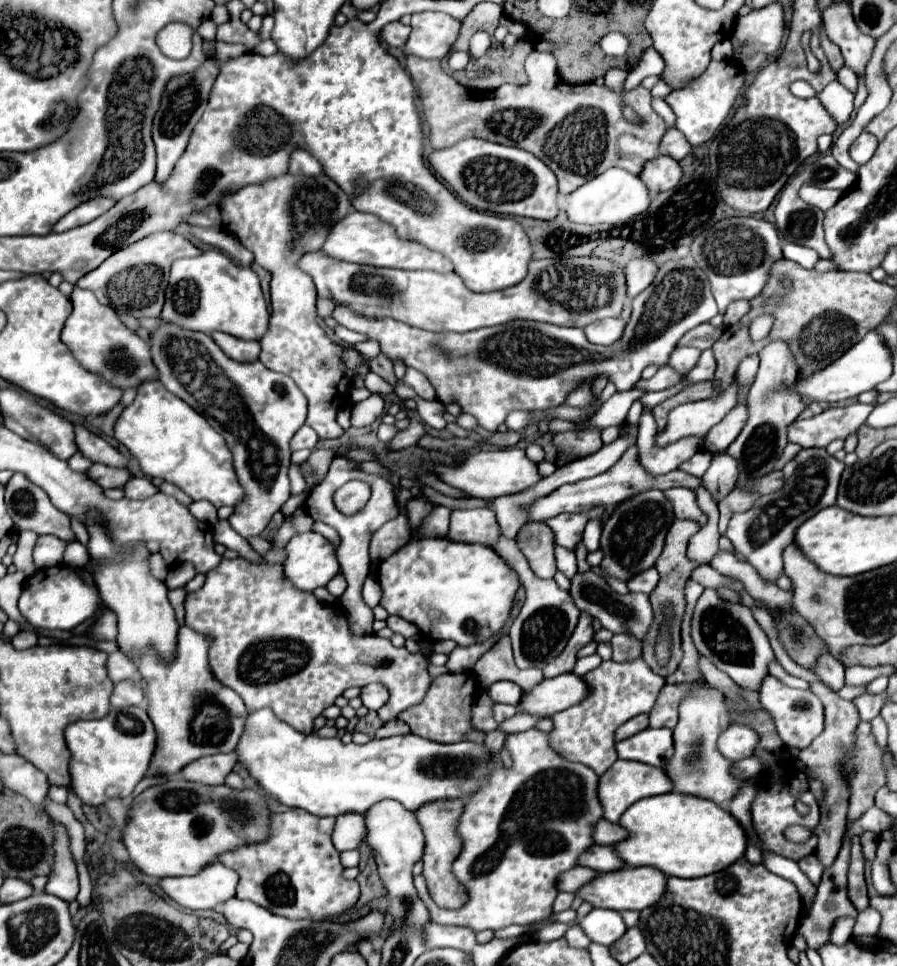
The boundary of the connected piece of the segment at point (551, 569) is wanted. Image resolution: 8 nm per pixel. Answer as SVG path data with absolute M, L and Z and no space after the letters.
M525 524L517 534L517 546L539 578L555 576L555 534L547 524Z

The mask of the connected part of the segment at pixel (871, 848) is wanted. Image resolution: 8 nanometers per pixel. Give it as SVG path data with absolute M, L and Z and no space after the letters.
M865 832L861 836L861 846L863 846L863 854L867 860L875 858L875 848L877 848L877 834L873 832Z

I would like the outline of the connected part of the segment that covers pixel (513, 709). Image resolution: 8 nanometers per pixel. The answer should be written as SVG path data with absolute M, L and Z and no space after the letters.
M495 704L493 706L493 716L495 716L495 722L497 724L501 724L503 720L507 720L507 718L511 718L513 714L517 714L517 706L503 706L503 704Z

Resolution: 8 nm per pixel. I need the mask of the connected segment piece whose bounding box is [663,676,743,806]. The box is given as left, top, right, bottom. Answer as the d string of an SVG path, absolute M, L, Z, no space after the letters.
M703 676L693 680L693 690L679 704L679 722L675 734L675 754L663 766L665 774L673 782L673 792L689 794L715 802L717 806L733 800L743 786L743 780L731 774L733 762L725 758L717 748L717 738L731 724L731 712L719 690L705 684Z

